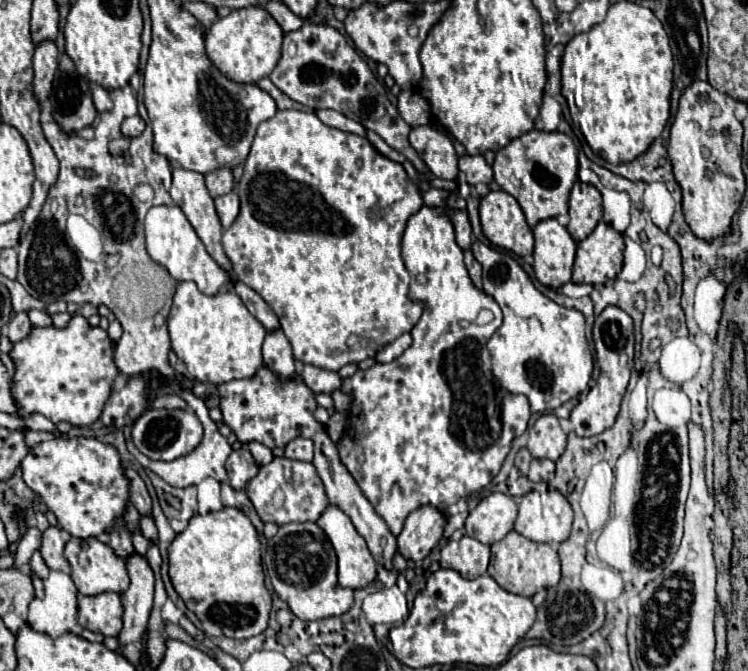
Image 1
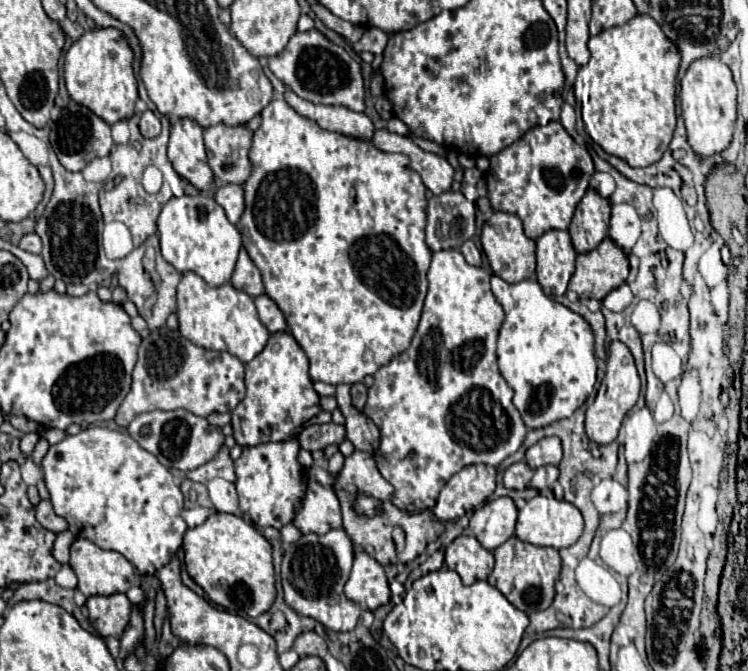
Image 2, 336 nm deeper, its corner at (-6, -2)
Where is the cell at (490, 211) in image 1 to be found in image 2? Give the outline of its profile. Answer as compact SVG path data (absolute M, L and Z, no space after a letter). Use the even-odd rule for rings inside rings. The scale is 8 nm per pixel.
M494 213L482 229L482 251L494 275L506 283L520 283L534 275L536 269L536 243L522 231L522 221L510 213Z

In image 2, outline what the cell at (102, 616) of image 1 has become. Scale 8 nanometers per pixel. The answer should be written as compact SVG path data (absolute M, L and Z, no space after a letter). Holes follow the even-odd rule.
M114 593L108 597L94 595L86 601L88 619L98 635L102 637L122 637L122 631L128 625L132 603L124 593Z

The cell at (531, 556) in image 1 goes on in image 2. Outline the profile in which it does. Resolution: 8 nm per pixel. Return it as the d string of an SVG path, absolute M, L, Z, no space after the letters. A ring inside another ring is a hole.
M510 537L504 545L494 551L496 565L488 577L488 583L496 587L516 609L526 615L534 611L542 611L550 607L554 601L554 583L560 573L560 555L552 547L536 547L520 541L518 537Z

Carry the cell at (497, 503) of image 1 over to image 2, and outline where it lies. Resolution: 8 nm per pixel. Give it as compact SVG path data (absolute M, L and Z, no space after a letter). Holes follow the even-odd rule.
M510 497L486 501L480 509L474 511L470 519L472 535L488 551L494 551L506 539L510 539L514 535L514 525L516 525L516 505Z

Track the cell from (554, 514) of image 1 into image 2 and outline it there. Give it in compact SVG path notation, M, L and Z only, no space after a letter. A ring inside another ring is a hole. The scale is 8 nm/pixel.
M536 495L534 499L526 501L526 505L518 511L516 537L522 539L522 541L526 541L526 543L538 545L538 547L554 547L554 549L570 547L582 535L582 529L584 529L582 513L572 503L558 501L554 497Z

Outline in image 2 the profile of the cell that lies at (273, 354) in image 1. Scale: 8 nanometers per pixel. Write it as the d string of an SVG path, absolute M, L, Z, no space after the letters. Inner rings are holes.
M268 295L254 297L254 305L256 305L256 311L258 311L260 321L266 325L266 329L270 333L284 331L286 329L286 319L284 319L282 311L278 309L278 305Z

